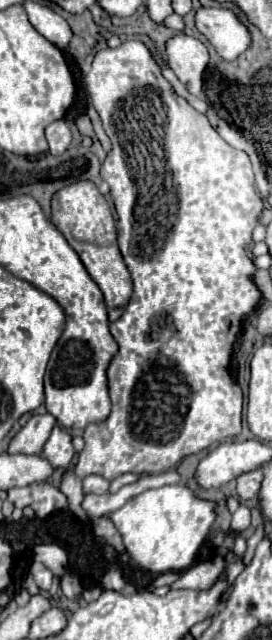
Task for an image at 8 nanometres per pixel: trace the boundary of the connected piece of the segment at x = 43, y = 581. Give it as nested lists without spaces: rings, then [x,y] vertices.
[[[34,562],[30,572],[32,572],[32,576],[34,576],[38,588],[40,588],[42,592],[48,592],[50,586],[52,586],[52,572],[50,572],[44,564],[40,564],[40,562]]]

